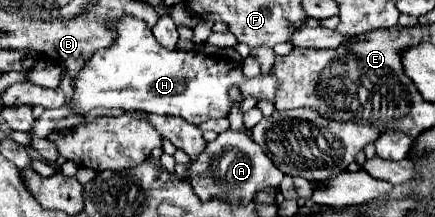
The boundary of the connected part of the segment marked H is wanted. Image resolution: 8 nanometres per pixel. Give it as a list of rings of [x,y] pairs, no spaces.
[[[121,18],[115,28],[117,38],[113,46],[97,50],[73,80],[73,106],[79,112],[103,106],[181,116],[191,124],[203,124],[211,118],[225,118],[231,112],[235,104],[229,96],[231,86],[237,86],[243,98],[253,96],[257,102],[275,102],[277,78],[273,76],[273,70],[247,78],[241,70],[241,62],[237,60],[203,56],[201,52],[167,52],[161,44],[157,44],[147,24],[135,18]]]

